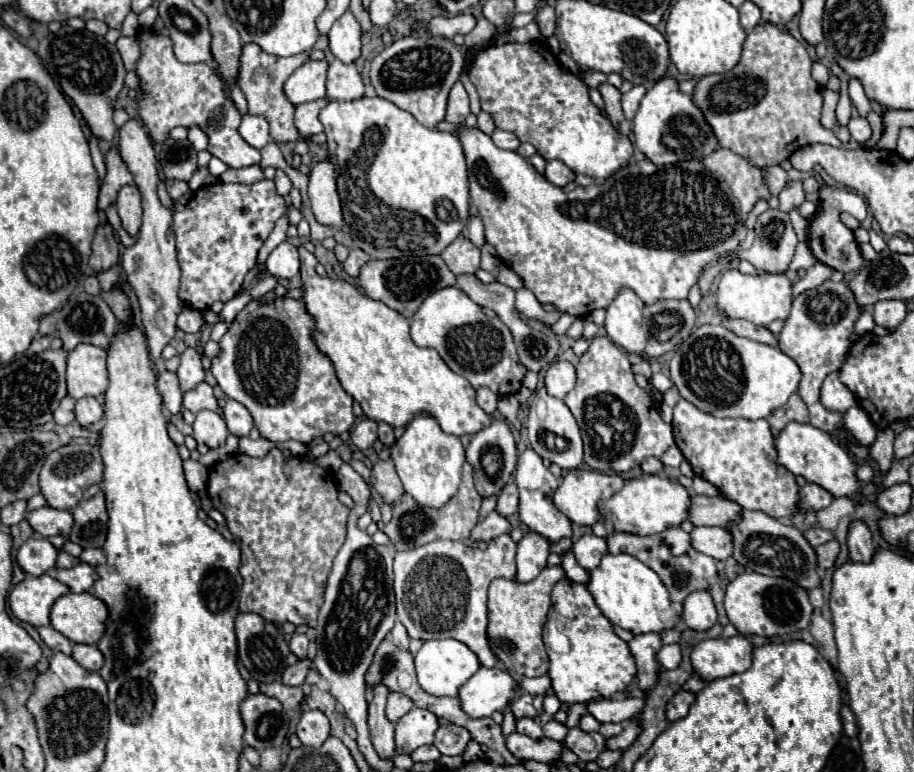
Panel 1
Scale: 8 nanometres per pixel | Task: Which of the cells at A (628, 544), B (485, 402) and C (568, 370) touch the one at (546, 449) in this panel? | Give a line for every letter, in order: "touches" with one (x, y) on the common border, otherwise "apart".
A: apart
B: apart
C: touches (548, 392)

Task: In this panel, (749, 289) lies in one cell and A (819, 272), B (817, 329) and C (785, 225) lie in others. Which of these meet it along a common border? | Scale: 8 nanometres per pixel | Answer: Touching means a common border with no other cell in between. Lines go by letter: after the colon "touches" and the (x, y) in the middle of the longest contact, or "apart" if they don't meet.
A: touches (791, 288)
B: touches (790, 308)
C: touches (773, 272)

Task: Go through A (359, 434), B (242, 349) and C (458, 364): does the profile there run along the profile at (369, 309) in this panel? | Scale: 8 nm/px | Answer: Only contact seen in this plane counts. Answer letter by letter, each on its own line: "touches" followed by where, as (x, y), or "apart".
A: touches (371, 419)
B: touches (324, 354)
C: touches (439, 355)

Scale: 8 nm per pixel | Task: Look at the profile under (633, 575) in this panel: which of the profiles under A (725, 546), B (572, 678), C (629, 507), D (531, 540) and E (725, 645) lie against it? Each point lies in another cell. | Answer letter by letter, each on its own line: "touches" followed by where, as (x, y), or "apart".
A: apart
B: touches (598, 606)
C: apart
D: apart
E: apart

